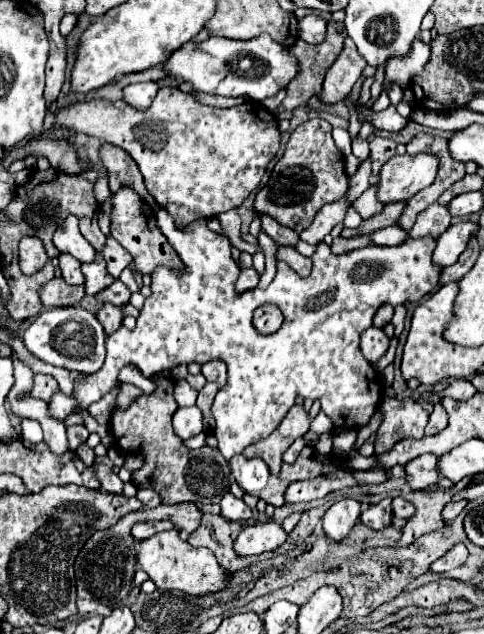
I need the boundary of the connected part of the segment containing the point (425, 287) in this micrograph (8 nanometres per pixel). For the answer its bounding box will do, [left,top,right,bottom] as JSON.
[49,209,441,461]

